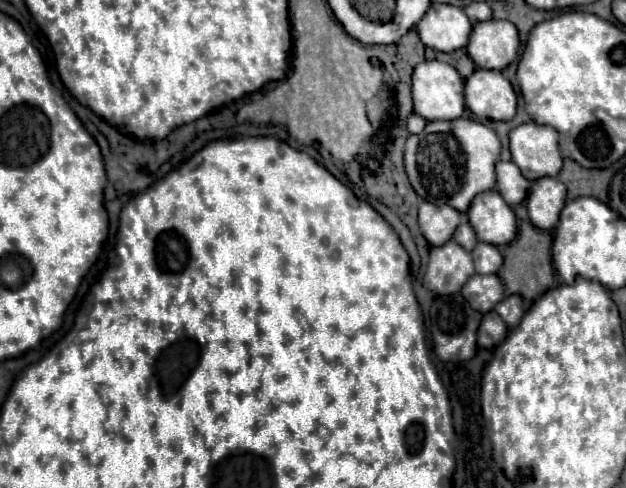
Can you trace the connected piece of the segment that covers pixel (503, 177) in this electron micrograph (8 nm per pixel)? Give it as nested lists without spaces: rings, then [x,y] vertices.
[[[500,160],[496,164],[496,178],[498,178],[496,190],[500,192],[500,196],[510,206],[516,206],[516,204],[526,200],[530,182],[520,174],[520,170],[518,170],[518,166],[514,162],[502,162]]]

